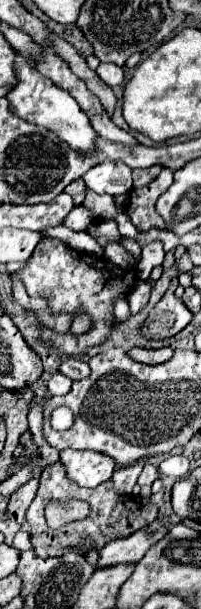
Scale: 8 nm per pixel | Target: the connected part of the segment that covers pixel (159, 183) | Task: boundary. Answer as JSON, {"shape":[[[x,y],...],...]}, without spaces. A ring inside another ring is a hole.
{"shape":[[[165,168],[159,173],[159,177],[153,179],[147,187],[131,189],[131,201],[127,205],[127,213],[137,229],[141,231],[149,231],[151,227],[165,229],[163,219],[155,213],[155,201],[172,183],[173,171]]]}

